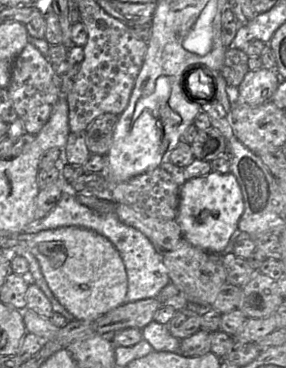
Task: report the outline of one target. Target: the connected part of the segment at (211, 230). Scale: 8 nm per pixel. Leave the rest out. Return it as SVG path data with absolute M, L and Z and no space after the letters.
M211 171L180 186L176 220L188 242L202 250L221 254L230 239L239 232L238 222L243 211L242 191L232 172Z

